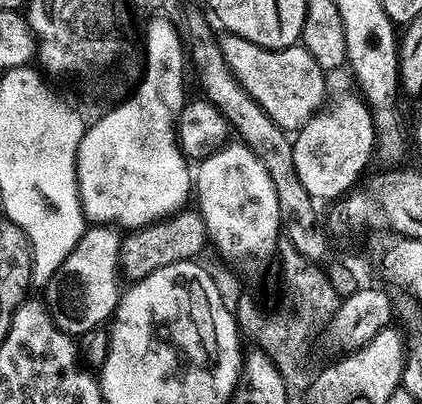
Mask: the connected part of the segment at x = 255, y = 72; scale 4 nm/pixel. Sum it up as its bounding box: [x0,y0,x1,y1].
[219,32,326,118]

